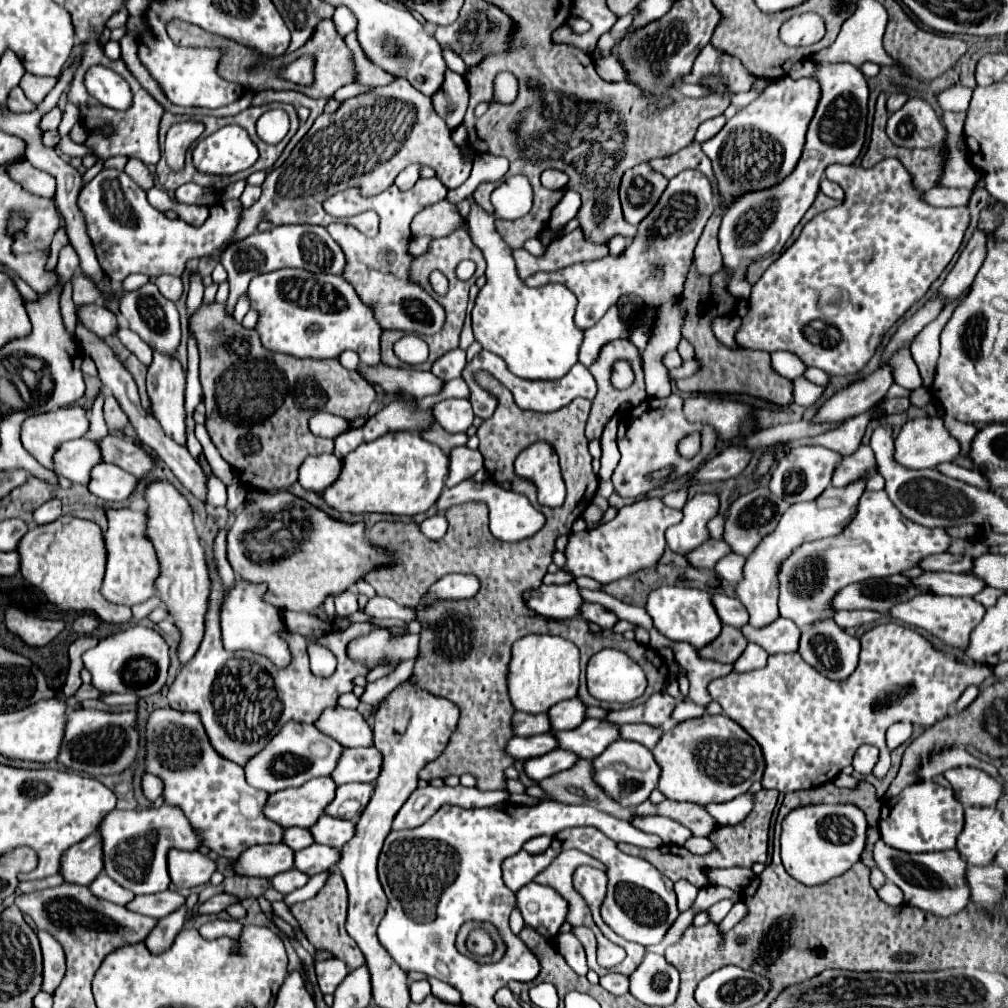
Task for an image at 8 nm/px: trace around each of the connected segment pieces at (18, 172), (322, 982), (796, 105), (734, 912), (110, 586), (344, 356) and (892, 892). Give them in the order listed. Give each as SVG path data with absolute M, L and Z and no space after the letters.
M30 162L12 164L8 170L10 170L12 180L18 182L28 192L32 192L36 196L44 196L44 198L54 198L54 194L56 194L56 180L48 172L34 168Z
M328 958L322 962L316 962L316 978L322 994L334 994L338 984L346 978L348 968L338 958Z
M782 76L776 82L770 82L754 102L730 118L714 138L702 144L702 152L712 160L726 206L730 198L742 192L774 186L794 170L800 160L804 136L818 106L818 98L820 86L816 78L792 80Z
M740 900L740 902L736 902L734 904L734 908L728 912L728 916L720 922L720 932L728 932L734 924L738 924L744 916L748 914L748 908L746 908L746 904Z
M108 510L108 530L106 530L106 550L108 550L108 564L106 576L102 584L102 596L108 602L134 606L150 596L156 596L156 578L160 574L160 564L152 542L146 538L148 528L148 514L142 510Z
M347 350L339 356L339 361L348 370L356 370L359 364L359 356L356 352Z
M887 882L880 890L877 891L878 895L884 902L892 906L898 906L903 903L903 892L895 884Z

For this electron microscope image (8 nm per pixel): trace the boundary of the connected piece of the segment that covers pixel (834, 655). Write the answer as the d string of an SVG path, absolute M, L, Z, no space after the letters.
M826 620L802 632L798 652L826 678L842 680L858 666L860 640L848 636L832 620Z

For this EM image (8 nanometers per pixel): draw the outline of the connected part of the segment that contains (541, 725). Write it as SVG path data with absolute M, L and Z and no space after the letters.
M518 712L514 714L514 732L520 737L534 736L534 734L542 734L548 732L552 728L548 714L524 714Z

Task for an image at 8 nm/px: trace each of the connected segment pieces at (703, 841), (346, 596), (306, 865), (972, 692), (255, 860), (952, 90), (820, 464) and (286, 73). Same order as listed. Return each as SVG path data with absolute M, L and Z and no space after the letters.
M690 838L688 844L684 844L692 854L706 854L708 850L714 850L714 844L708 838Z
M346 590L346 592L338 594L334 598L334 604L336 604L336 616L338 618L346 618L346 616L350 616L350 614L354 614L358 610L356 594L352 590Z
M312 844L304 850L296 852L296 868L306 872L308 876L326 872L332 868L340 858L340 850L332 846L322 846L322 844Z
M970 685L963 692L962 696L958 699L956 703L957 712L964 710L969 706L979 694L979 689L977 686Z
M264 844L248 848L234 864L240 876L272 878L280 872L294 868L294 850L286 844Z
M954 84L950 88L944 88L936 98L938 98L940 108L952 110L952 112L962 112L968 108L968 102L972 98L972 88L962 86L962 84Z
M798 446L792 448L776 466L776 470L772 472L770 484L768 488L782 500L796 504L796 502L806 502L806 500L814 500L818 498L818 494L822 494L822 490L826 490L830 486L830 478L834 472L836 462L840 462L842 456L834 450L828 450L824 446Z
M300 56L298 60L286 64L282 68L280 76L292 84L298 84L298 86L312 86L314 84L314 58Z

